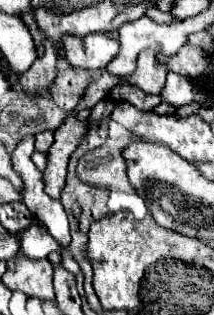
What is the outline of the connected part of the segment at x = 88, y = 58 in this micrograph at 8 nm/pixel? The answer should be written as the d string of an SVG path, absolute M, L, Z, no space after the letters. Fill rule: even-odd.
M90 33L84 37L64 35L62 59L78 69L98 71L104 69L118 53L118 41L104 33Z

